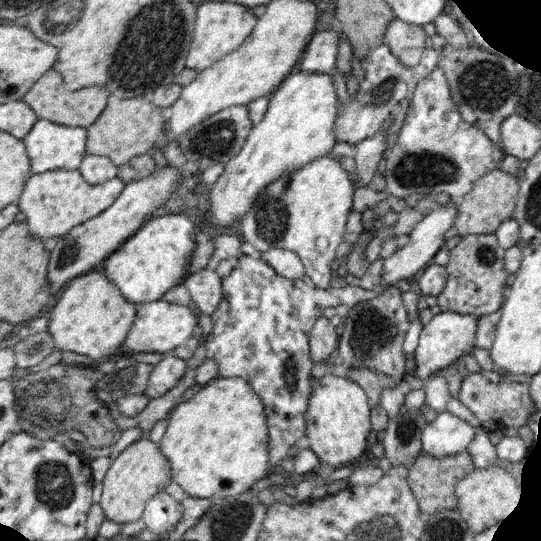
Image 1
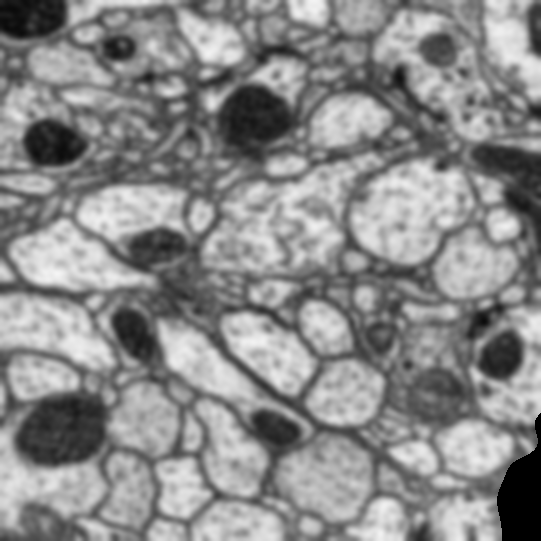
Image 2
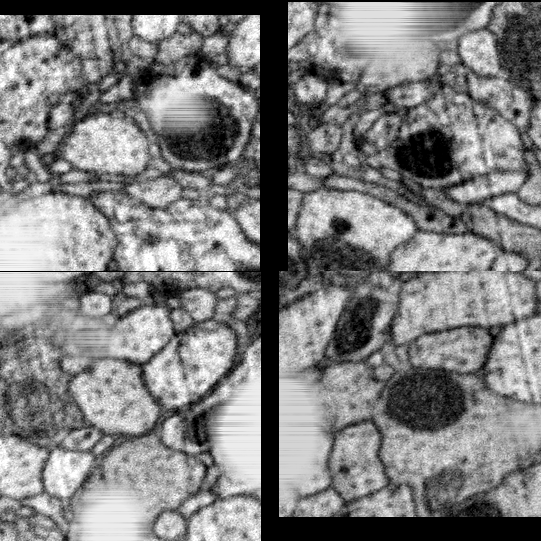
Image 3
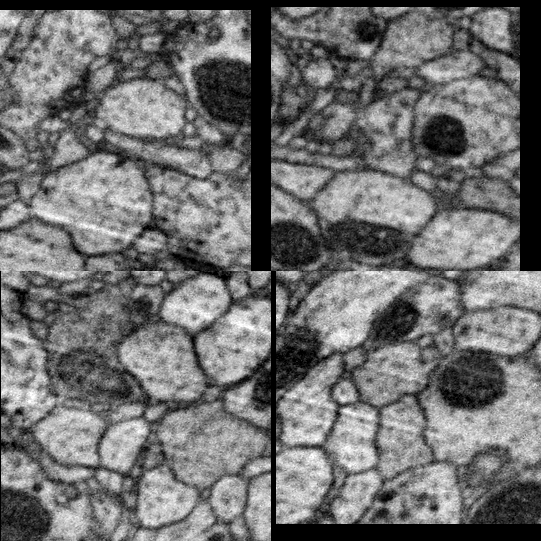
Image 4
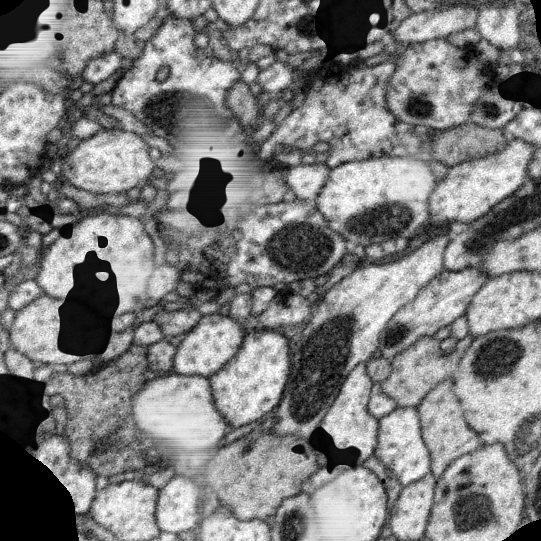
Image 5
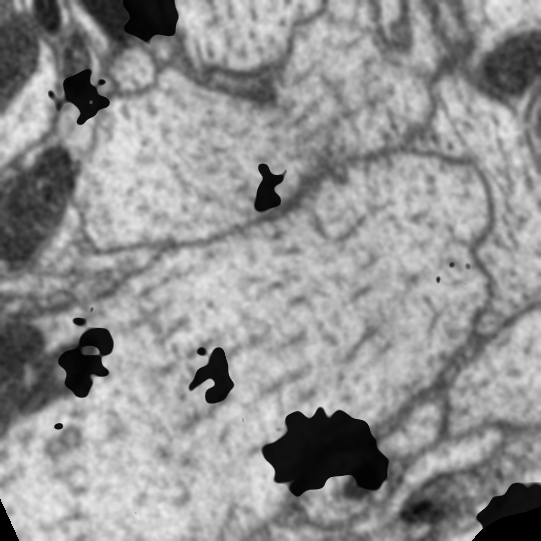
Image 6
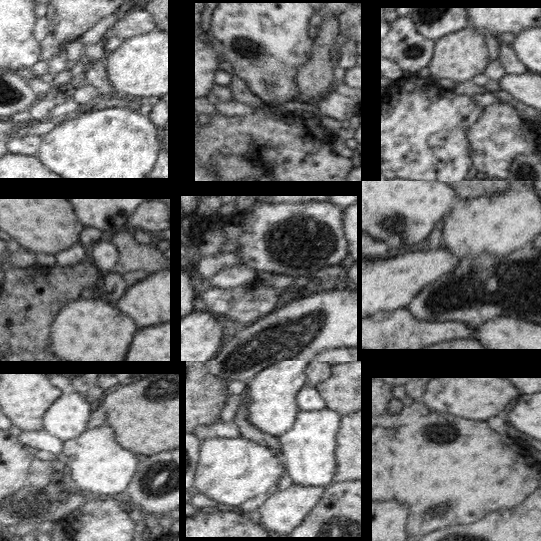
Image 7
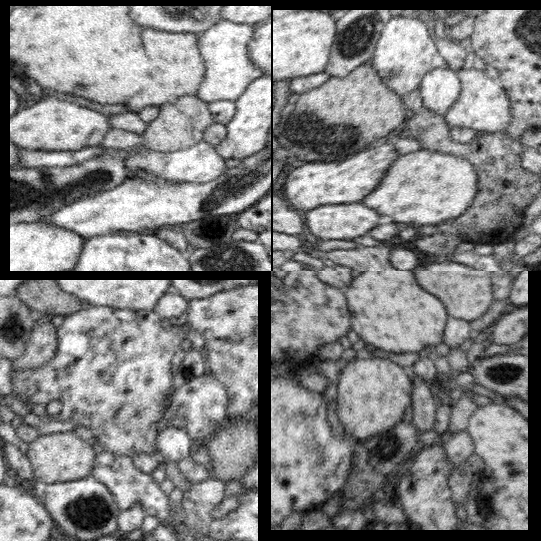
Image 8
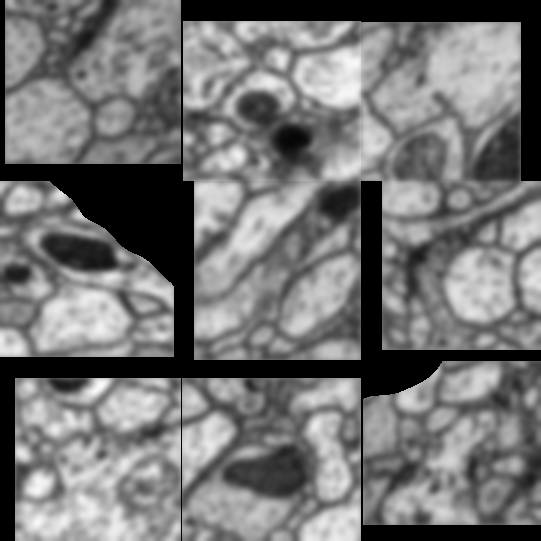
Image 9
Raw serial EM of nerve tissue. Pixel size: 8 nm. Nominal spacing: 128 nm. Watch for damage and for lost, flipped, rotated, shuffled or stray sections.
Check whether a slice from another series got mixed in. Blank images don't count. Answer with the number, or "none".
6

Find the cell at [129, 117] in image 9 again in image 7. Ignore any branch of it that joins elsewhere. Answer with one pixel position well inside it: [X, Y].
[152, 216]

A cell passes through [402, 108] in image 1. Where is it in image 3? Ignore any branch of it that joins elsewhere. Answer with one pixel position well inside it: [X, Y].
[508, 205]

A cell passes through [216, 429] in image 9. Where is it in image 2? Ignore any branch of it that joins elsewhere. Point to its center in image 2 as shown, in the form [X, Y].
[271, 351]

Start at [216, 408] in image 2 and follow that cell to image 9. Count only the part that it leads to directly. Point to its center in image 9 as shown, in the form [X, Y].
[336, 476]

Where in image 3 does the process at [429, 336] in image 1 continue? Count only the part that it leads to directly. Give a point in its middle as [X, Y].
[293, 17]

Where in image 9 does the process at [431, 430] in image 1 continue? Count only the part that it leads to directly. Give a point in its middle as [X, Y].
[417, 392]

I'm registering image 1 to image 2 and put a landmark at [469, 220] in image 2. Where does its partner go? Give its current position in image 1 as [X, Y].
[177, 482]

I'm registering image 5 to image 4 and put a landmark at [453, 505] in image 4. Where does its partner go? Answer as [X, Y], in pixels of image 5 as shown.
[507, 487]

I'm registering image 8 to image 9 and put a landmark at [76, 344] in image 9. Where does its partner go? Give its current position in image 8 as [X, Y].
[27, 240]

